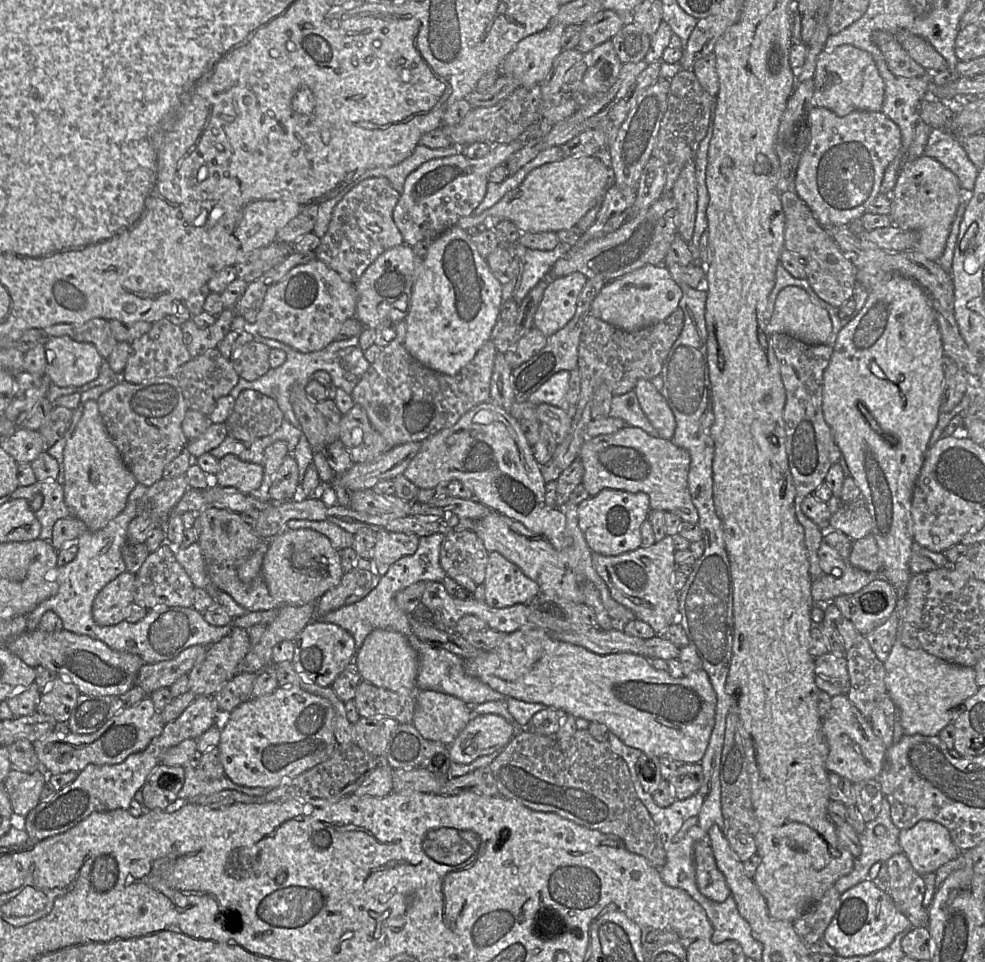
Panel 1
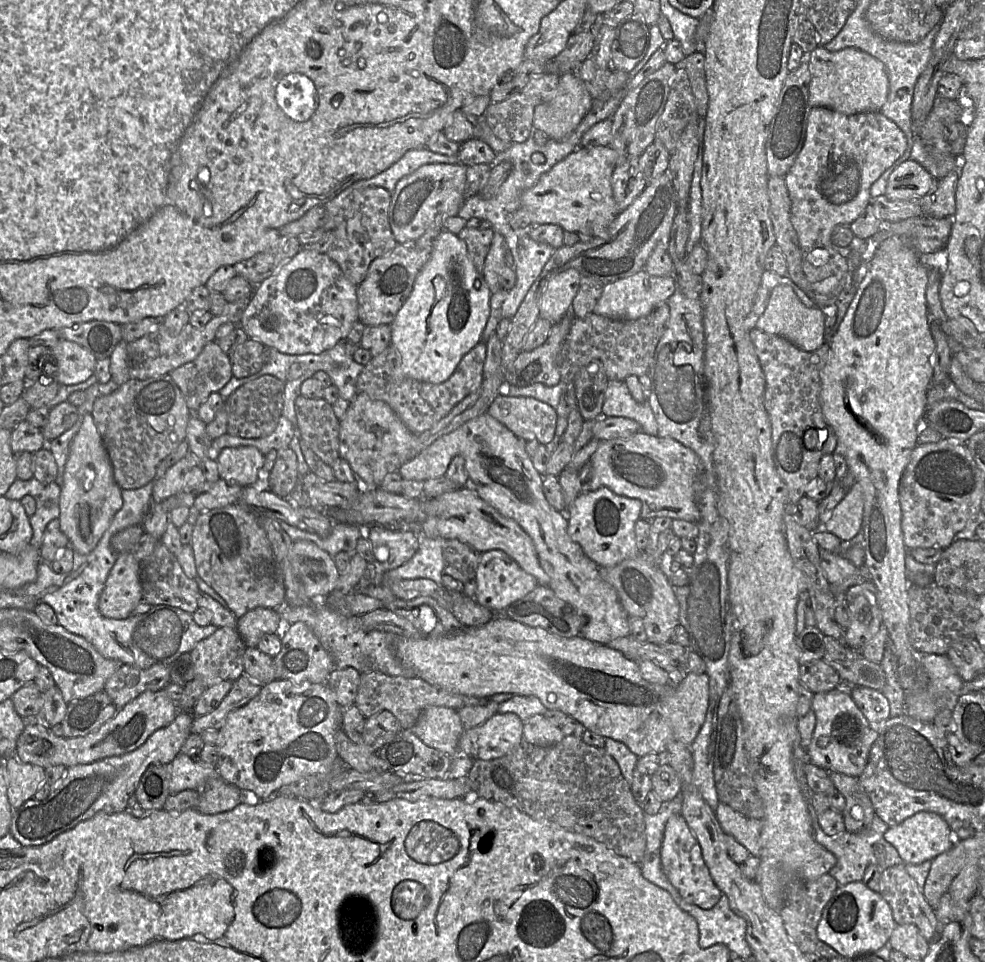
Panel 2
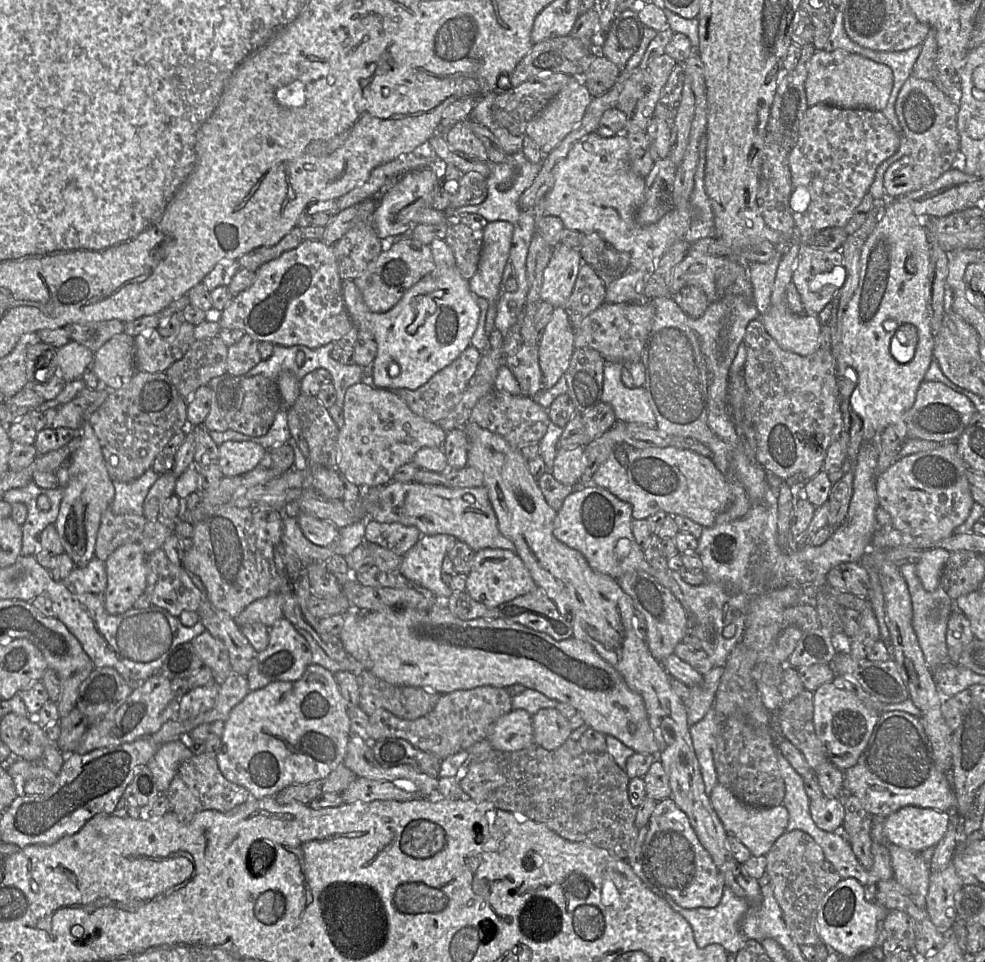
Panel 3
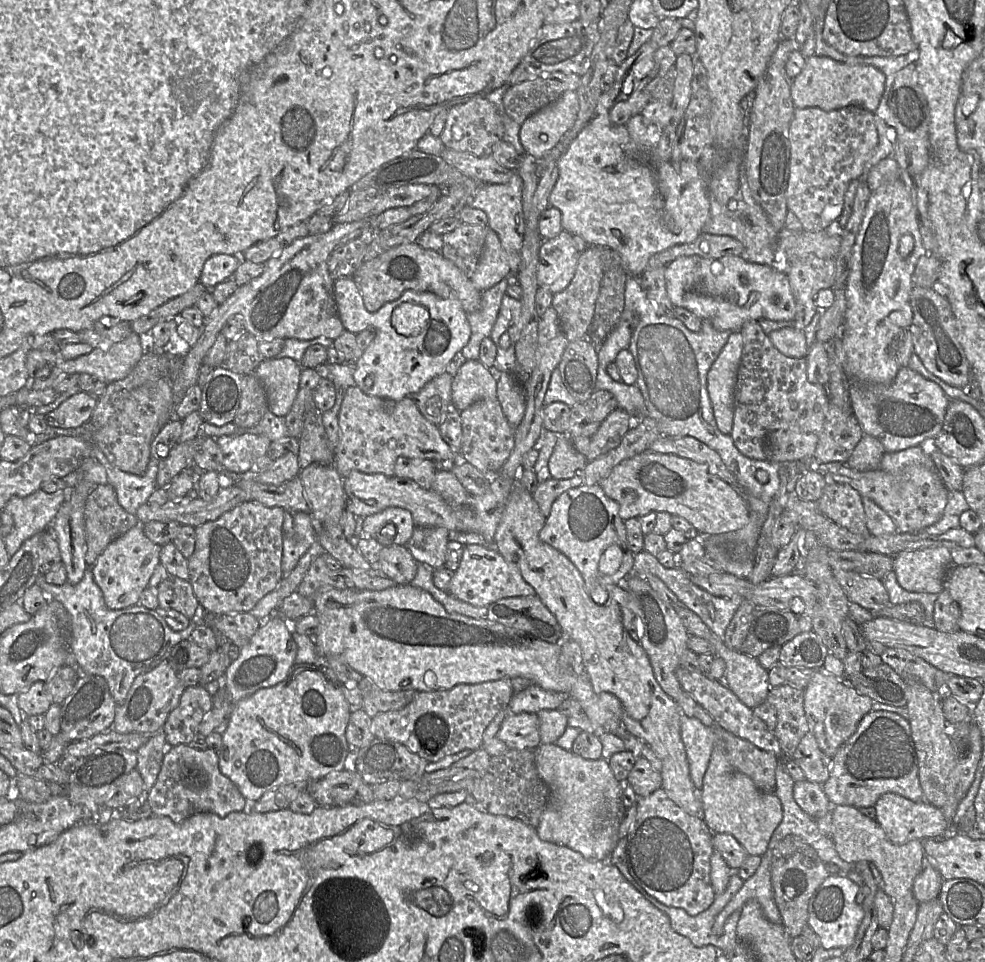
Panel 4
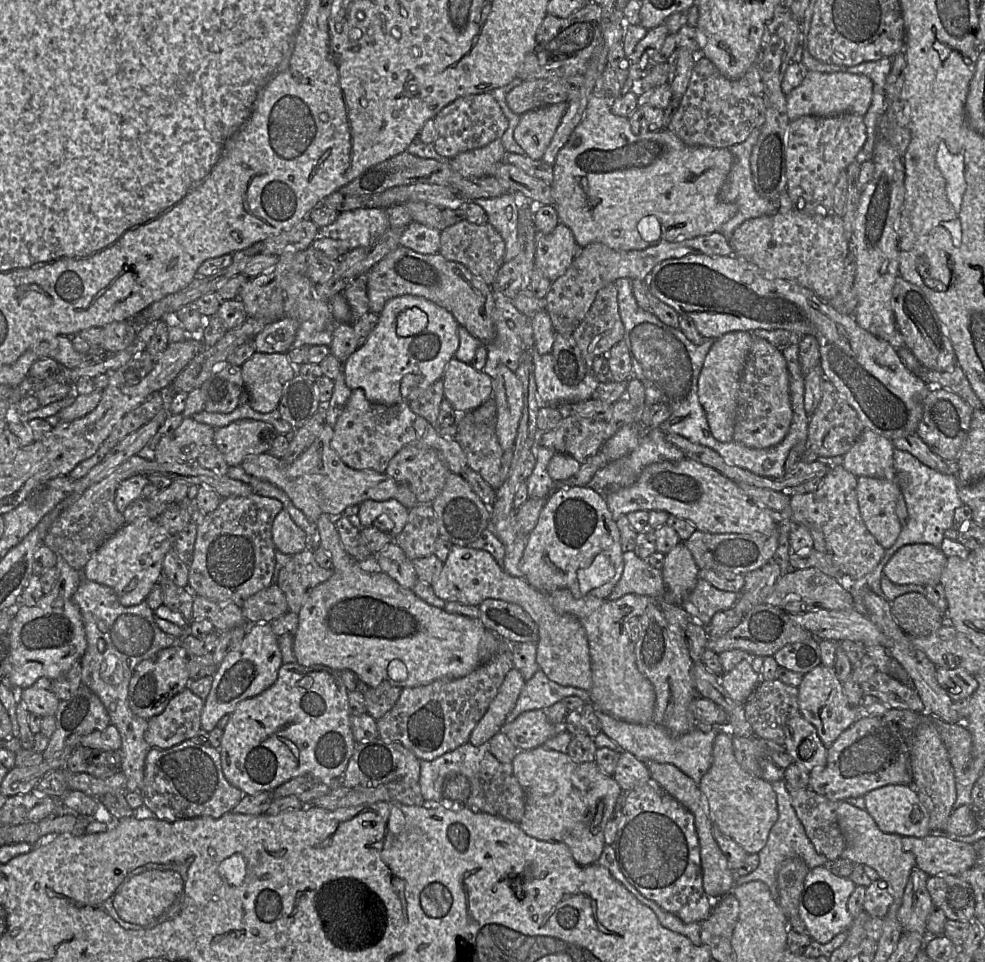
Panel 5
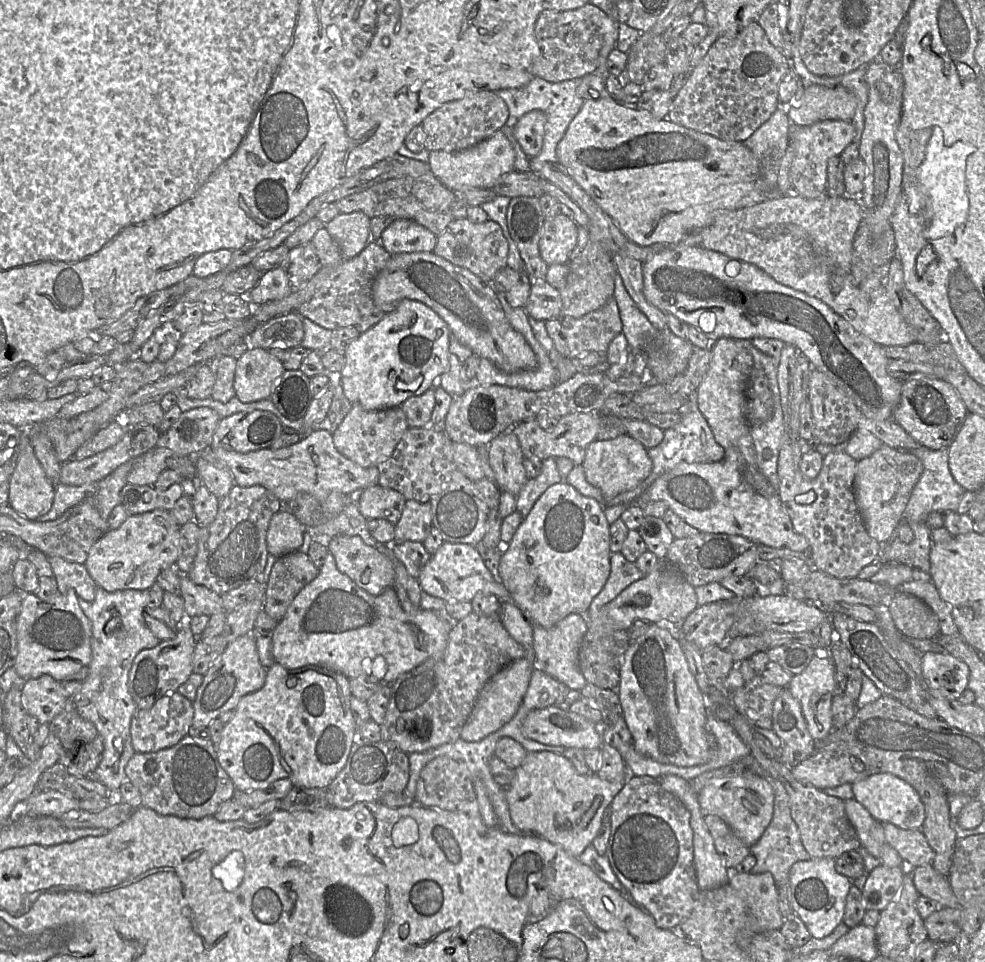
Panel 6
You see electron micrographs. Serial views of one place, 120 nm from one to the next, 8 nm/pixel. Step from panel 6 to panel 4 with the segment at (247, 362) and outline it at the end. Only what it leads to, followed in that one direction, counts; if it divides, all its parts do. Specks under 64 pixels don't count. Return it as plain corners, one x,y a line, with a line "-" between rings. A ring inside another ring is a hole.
292,358
264,359
254,374
264,386
268,410
276,416
286,416
300,388
303,368

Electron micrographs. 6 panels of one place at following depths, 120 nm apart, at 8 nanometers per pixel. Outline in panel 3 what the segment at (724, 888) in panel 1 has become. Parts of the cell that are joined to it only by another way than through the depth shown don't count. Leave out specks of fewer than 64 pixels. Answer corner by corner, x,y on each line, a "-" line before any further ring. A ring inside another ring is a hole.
672,798
657,802
647,824
648,831
641,846
635,846
629,865
650,889
657,888
687,909
713,908
721,900
724,879
710,854
700,843
687,815

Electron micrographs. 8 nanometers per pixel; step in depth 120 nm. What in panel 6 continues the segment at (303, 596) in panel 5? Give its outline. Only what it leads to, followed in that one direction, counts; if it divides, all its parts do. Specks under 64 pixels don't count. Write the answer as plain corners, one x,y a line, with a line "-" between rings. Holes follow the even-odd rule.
301,551
277,559
266,586
263,611
280,621
297,594
319,574
308,554

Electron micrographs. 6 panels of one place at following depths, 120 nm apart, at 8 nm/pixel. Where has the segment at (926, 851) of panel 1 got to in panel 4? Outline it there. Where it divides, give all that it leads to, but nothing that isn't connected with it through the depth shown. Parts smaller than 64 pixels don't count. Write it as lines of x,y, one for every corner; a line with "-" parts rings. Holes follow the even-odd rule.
887,792
876,801
876,821
883,828
888,838
895,844
901,845
912,840
949,835
955,831
952,823
948,822
940,808
926,800
914,802
899,794

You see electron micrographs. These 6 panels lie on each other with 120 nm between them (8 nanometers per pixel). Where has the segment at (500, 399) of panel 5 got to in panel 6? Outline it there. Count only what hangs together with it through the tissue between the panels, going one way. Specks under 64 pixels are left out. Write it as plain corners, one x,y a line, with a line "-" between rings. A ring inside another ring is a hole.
512,429
496,436
487,451
495,484
501,492
517,496
528,478
523,467
524,455

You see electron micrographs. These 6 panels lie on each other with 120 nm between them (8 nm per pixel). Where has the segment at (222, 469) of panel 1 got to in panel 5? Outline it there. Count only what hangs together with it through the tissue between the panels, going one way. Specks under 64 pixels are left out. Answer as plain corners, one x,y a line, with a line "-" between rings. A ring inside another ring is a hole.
241,419
217,428
214,445
229,466
240,466
247,457
268,452
278,435
270,423

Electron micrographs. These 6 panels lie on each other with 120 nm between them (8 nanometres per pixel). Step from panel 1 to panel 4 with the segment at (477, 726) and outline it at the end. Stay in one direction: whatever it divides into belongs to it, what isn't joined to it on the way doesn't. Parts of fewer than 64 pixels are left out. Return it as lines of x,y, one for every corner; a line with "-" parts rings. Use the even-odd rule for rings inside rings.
528,712
508,714
496,737
509,749
535,750
541,744
538,715

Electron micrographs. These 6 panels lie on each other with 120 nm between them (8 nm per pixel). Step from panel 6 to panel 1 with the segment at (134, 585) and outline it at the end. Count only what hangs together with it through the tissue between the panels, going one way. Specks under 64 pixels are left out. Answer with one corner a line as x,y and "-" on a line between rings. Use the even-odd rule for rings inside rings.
126,570
97,594
92,615
99,626
116,625
129,617
134,602
134,579
135,575

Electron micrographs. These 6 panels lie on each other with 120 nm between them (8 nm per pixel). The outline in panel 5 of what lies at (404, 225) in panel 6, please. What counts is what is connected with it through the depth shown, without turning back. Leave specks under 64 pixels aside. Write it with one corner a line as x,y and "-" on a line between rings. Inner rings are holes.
411,221
400,237
400,245
422,254
434,254
439,251
440,233
436,228
428,227
417,221

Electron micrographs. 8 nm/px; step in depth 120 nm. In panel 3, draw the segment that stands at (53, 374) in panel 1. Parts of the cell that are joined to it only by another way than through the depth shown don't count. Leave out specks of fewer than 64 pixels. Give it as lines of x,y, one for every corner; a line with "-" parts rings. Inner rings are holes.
70,341
55,352
57,371
67,382
81,379
85,371
90,369
94,354
86,346

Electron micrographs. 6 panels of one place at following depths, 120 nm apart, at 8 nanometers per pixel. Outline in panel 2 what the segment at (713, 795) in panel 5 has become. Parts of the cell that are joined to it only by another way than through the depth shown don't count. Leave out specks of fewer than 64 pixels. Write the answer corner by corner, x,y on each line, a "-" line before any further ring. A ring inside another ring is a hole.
721,802
715,814
727,835
733,836
749,851
750,855
759,857
762,819
747,818

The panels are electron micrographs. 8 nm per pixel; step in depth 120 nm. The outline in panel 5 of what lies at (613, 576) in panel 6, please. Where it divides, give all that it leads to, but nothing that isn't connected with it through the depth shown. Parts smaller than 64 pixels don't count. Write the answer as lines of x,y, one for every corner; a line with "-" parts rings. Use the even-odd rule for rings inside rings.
634,551
624,552
623,561
622,576
609,594
609,600
616,600
628,593
653,598
664,596
666,588
662,570
651,566
646,560
637,556

